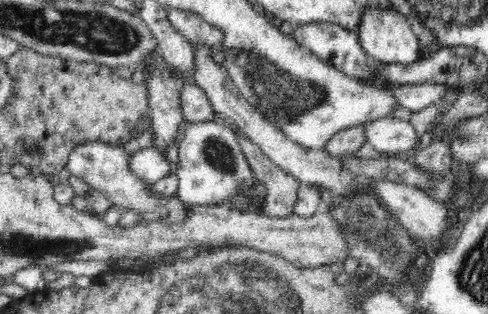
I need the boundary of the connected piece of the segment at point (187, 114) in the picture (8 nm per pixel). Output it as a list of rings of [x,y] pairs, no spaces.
[[[186,82],[179,93],[183,120],[192,124],[216,120],[216,112],[211,107],[207,95],[194,82]]]

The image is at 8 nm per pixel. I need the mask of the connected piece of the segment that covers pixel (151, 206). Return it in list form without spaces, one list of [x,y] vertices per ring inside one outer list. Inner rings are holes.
[[[86,141],[71,150],[67,167],[70,175],[82,178],[90,188],[102,192],[112,205],[122,207],[125,211],[138,211],[142,223],[164,219],[166,223],[174,224],[184,220],[191,205],[181,200],[170,199],[170,196],[153,196],[153,192],[149,190],[150,184],[143,182],[129,170],[129,156],[124,146],[111,145],[102,141]]]

